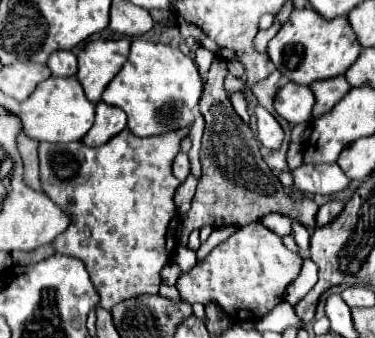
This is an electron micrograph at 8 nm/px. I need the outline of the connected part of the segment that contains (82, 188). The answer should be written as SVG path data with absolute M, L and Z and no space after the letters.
M123 129L115 139L101 147L87 147L85 143L39 143L41 185L51 201L59 205L69 217L71 225L53 239L53 249L59 255L69 255L85 263L91 281L99 293L101 307L113 307L141 293L157 293L161 283L161 269L171 261L173 245L167 243L177 227L177 207L173 193L179 181L171 173L173 157L179 153L179 141L187 131L175 135L137 137Z

